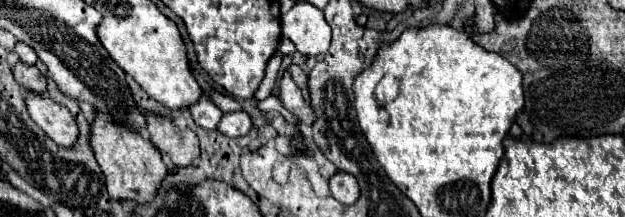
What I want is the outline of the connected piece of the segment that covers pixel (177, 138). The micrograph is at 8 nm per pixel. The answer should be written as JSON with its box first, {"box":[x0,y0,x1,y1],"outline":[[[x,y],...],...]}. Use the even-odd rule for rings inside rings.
{"box":[147,118,199,166],"outline":[[[147,118],[147,130],[151,142],[159,152],[165,152],[173,166],[189,166],[199,156],[199,144],[193,130],[187,128],[187,134],[181,132],[171,118]]]}

